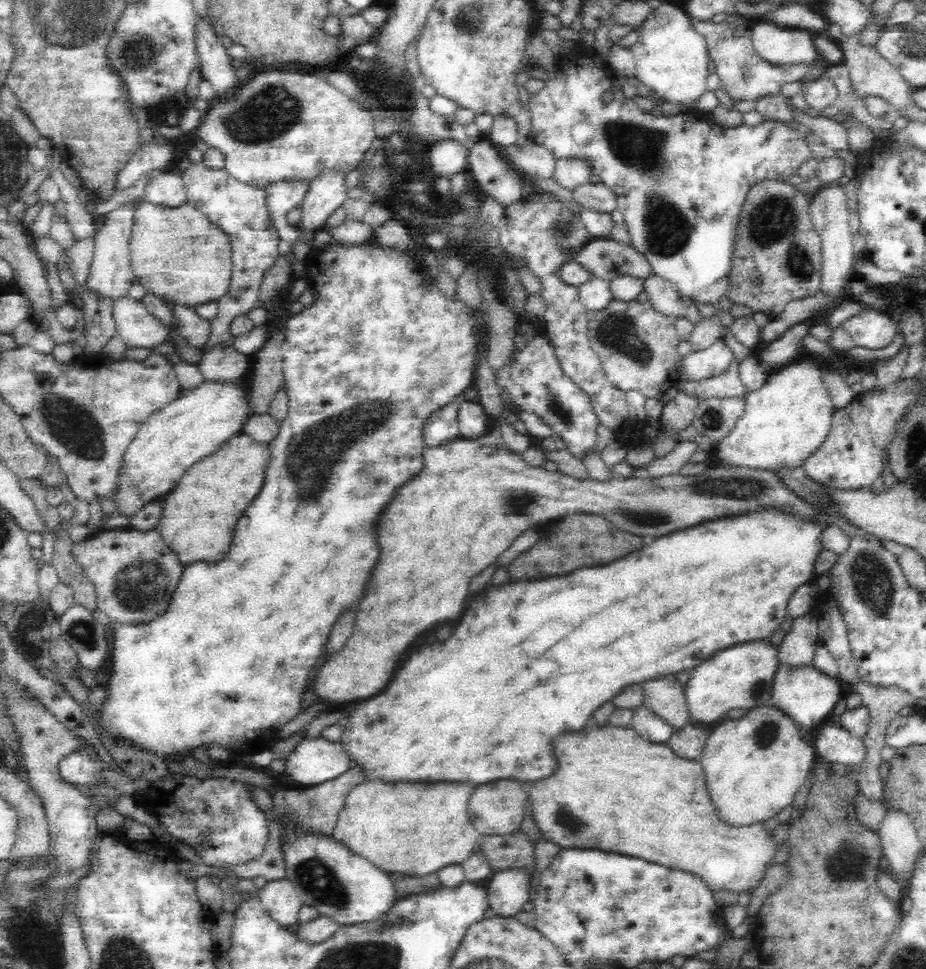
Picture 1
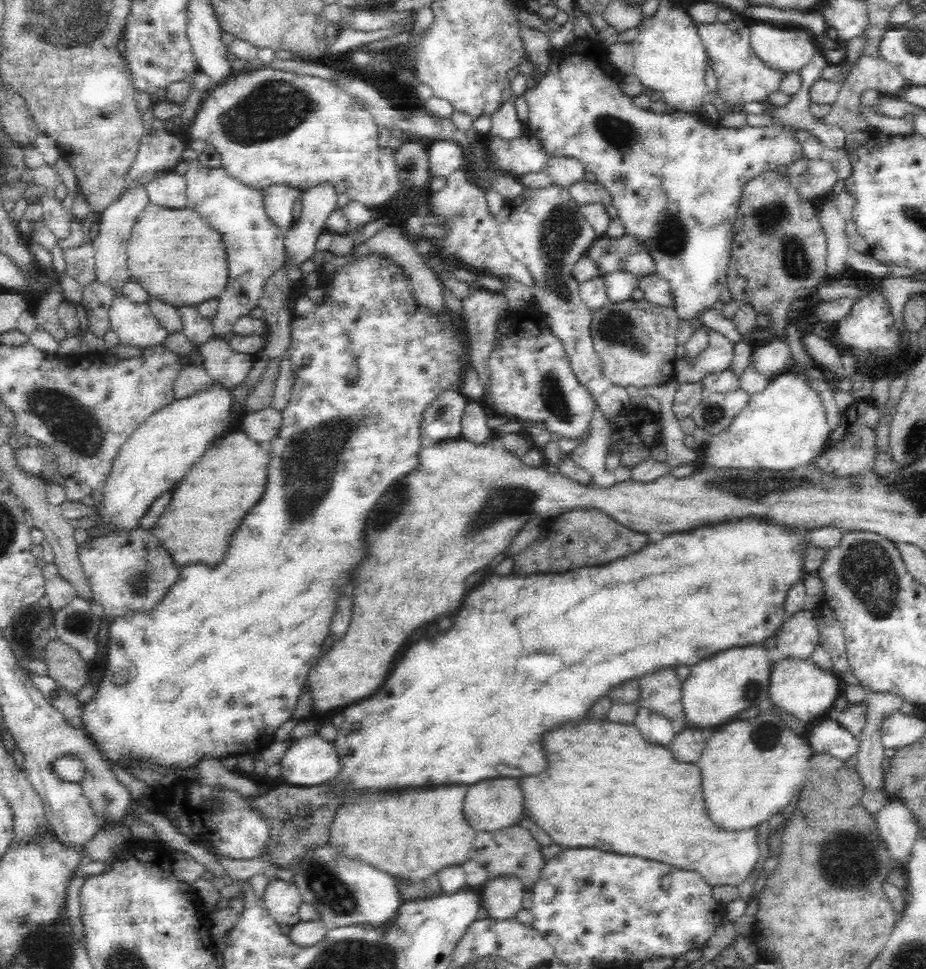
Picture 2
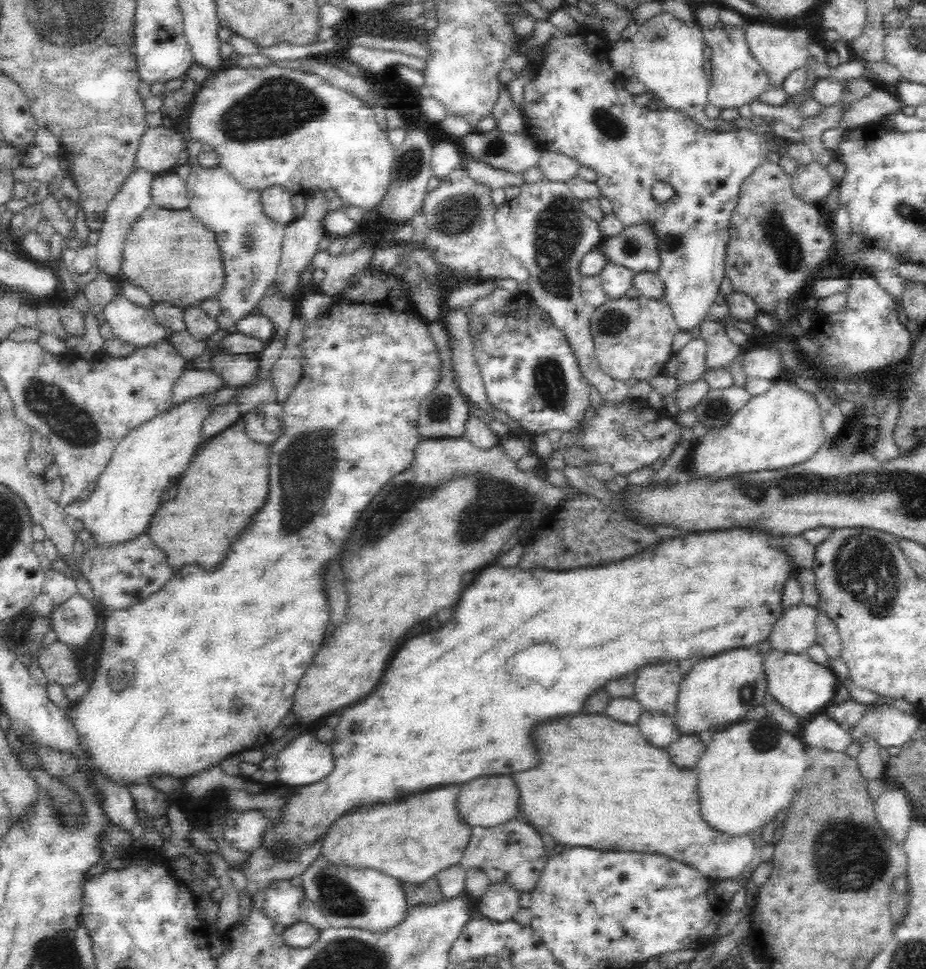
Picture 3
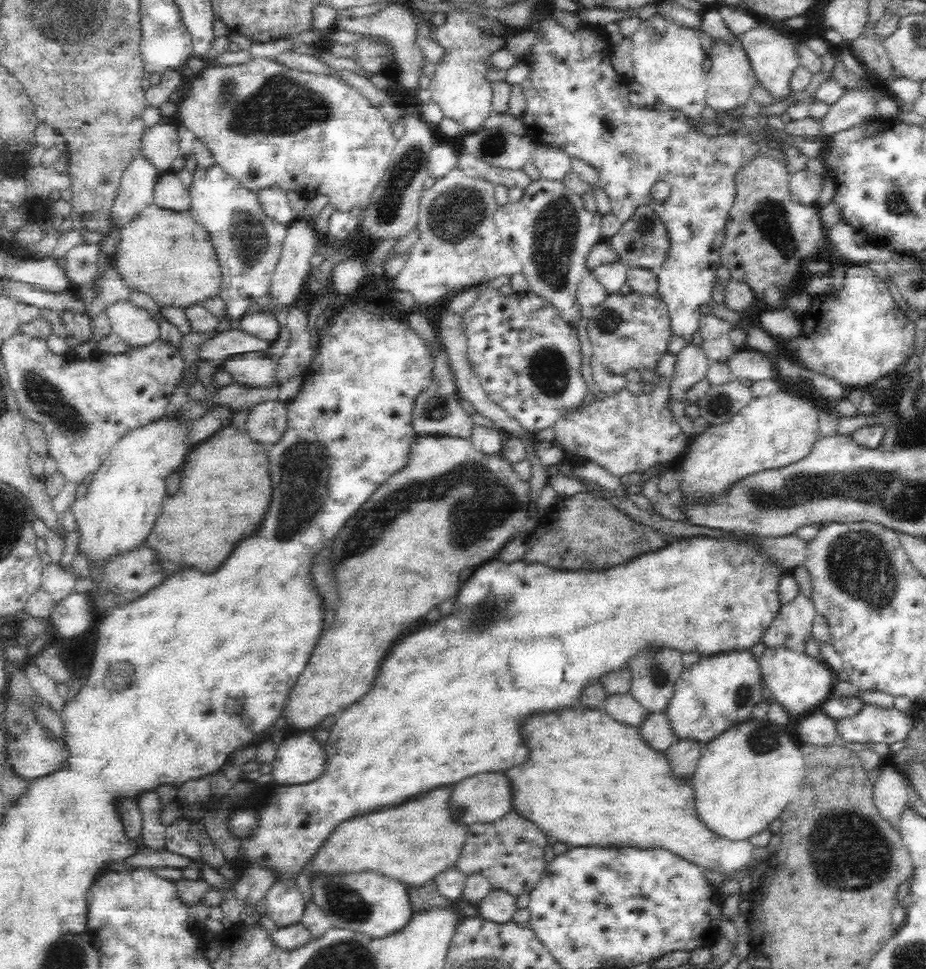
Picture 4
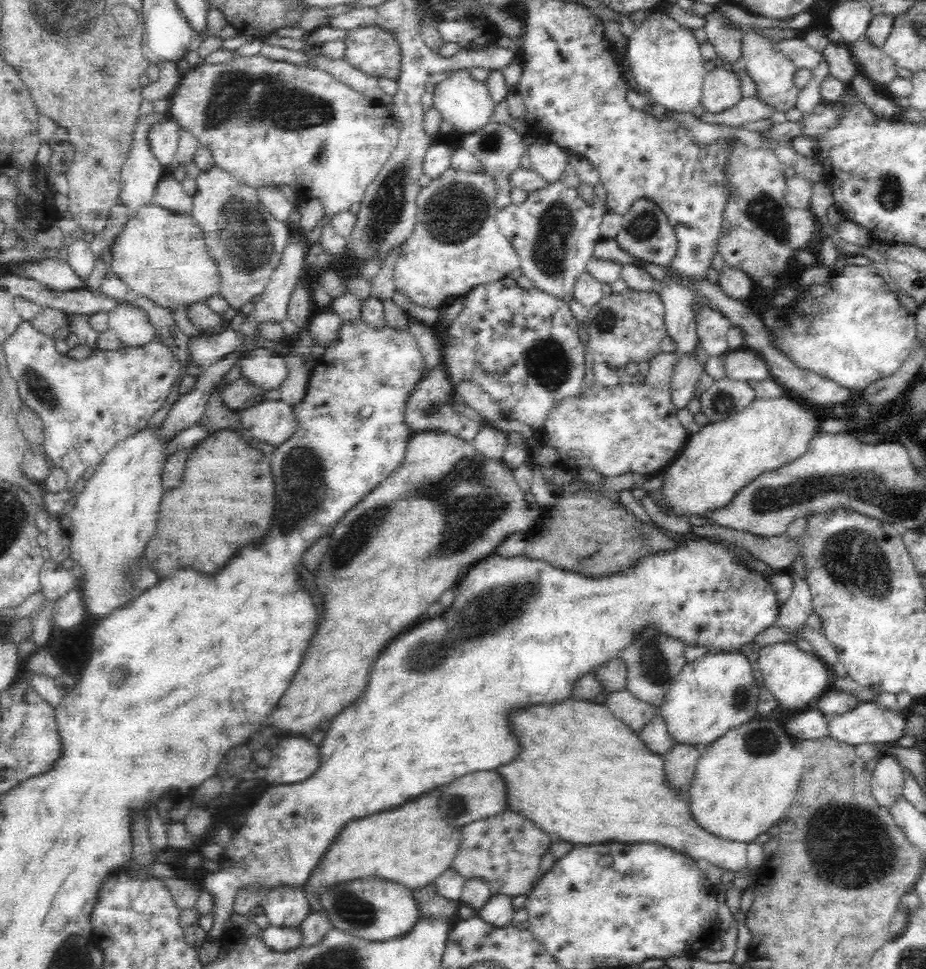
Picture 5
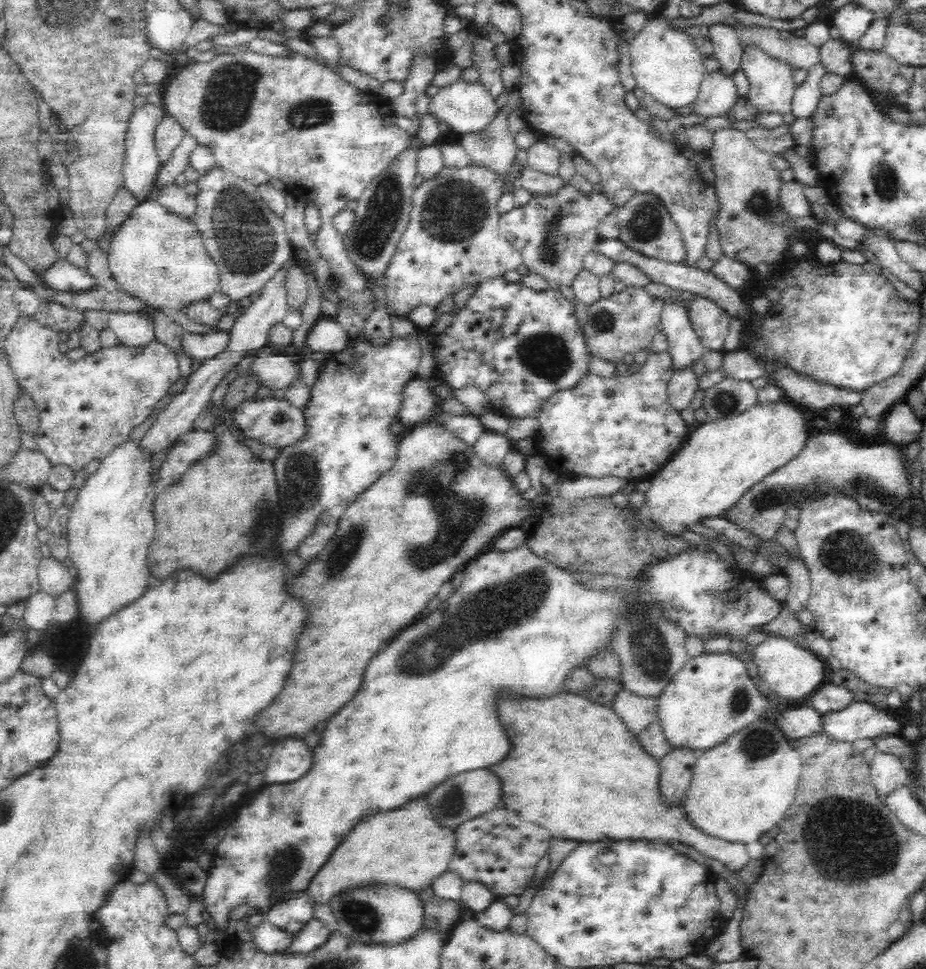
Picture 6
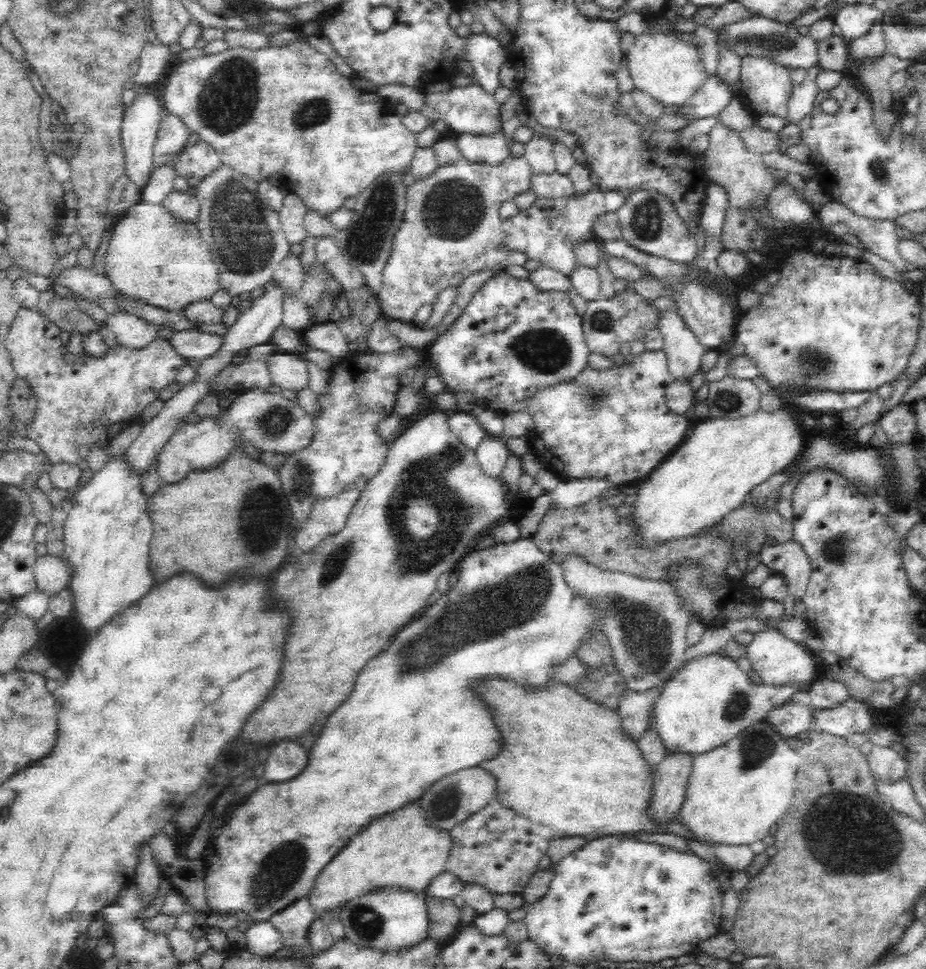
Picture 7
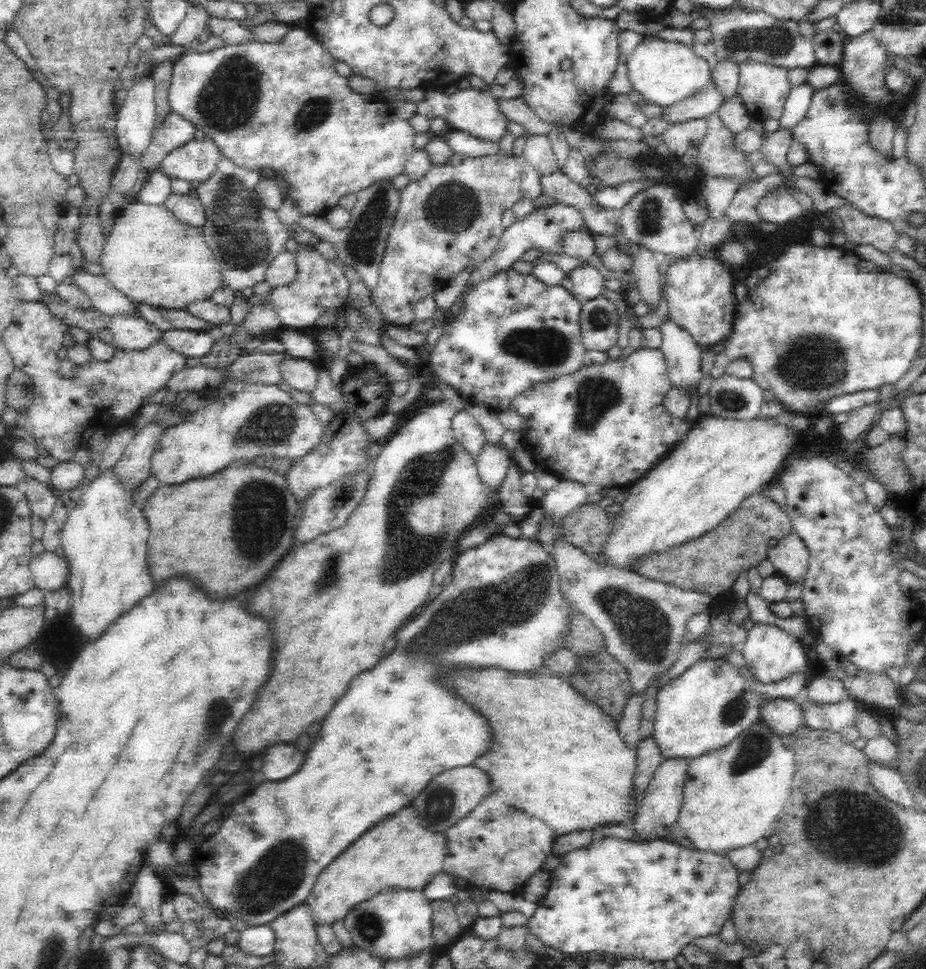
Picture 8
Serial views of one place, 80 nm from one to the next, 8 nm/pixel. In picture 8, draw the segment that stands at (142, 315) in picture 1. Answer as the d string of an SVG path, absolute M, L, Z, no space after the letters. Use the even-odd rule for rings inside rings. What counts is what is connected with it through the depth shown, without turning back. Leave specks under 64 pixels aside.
M114 315L108 329L113 334L113 345L125 351L144 350L162 336L162 330L140 315Z

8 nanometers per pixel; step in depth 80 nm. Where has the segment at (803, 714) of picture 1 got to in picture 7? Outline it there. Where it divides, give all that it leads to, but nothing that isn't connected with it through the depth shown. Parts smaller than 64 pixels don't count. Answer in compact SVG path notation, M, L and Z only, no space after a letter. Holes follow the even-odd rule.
M773 628L755 631L751 636L745 656L752 664L752 675L757 681L770 686L791 684L800 691L807 689L813 681L816 681L816 662L807 646L786 638L786 635Z

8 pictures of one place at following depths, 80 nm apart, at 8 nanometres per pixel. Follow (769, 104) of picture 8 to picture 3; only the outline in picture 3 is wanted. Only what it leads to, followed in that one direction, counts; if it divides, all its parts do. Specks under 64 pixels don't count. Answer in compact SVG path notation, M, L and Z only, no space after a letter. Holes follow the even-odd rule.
M749 24L746 30L746 41L750 48L751 57L759 63L760 69L766 73L767 82L771 88L779 88L794 70L803 68L809 58L809 47L813 37L804 28L796 30L786 30L786 28L776 28L770 24Z

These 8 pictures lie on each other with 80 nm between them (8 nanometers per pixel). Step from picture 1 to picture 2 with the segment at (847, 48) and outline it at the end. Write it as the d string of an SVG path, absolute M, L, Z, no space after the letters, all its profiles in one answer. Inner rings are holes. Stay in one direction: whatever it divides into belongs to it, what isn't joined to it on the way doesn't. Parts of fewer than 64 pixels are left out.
M862 54L859 62L854 64L854 70L845 79L837 99L831 104L830 112L822 116L823 122L829 126L838 126L845 133L845 143L847 146L858 146L864 144L870 138L870 127L867 120L861 117L859 113L860 94L871 88L877 90L881 95L902 98L902 90L907 86L906 79L900 75L900 72L891 66L888 62L880 58L872 58L868 54Z

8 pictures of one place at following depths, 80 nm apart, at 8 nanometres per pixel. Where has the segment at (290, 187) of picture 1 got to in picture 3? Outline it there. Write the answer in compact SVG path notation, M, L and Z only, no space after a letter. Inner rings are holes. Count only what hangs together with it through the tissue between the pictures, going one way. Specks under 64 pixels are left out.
M280 185L270 186L260 191L264 212L268 218L282 225L289 225L296 219L293 211L293 192Z

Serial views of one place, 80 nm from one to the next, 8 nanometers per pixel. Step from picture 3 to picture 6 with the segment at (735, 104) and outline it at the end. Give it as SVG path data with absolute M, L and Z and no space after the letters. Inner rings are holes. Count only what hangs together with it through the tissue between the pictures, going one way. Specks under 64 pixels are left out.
M720 69L707 73L691 105L695 114L707 118L726 114L740 98L732 79L733 76L723 74Z

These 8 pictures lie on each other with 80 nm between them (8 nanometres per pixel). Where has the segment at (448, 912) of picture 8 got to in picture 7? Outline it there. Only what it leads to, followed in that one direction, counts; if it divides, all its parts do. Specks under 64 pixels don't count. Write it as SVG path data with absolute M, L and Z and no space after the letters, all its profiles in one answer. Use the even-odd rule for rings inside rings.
M430 895L425 896L425 901L429 914L429 937L438 942L452 938L462 925L460 902Z

